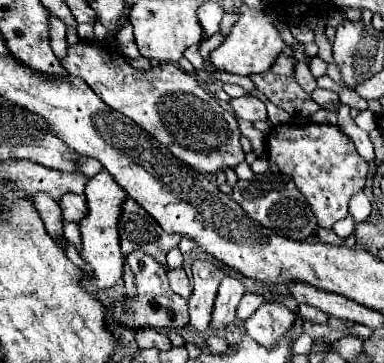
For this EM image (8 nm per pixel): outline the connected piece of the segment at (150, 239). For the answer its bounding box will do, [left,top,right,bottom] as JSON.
[118,197,182,267]

